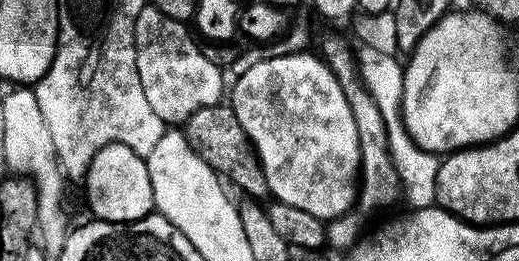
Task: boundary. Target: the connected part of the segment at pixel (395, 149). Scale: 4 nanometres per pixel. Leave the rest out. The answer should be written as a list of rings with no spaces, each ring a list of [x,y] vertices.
[[[360,44],[355,47],[356,69],[360,81],[370,92],[374,104],[378,104],[378,112],[382,112],[382,124],[386,124],[386,140],[390,160],[394,164],[394,172],[400,181],[400,192],[403,201],[409,202],[412,210],[424,210],[427,206],[437,205],[436,189],[438,188],[438,172],[441,155],[432,154],[416,144],[406,128],[404,118],[400,115],[402,108],[402,92],[404,91],[404,66],[396,54],[378,52],[374,48]]]

